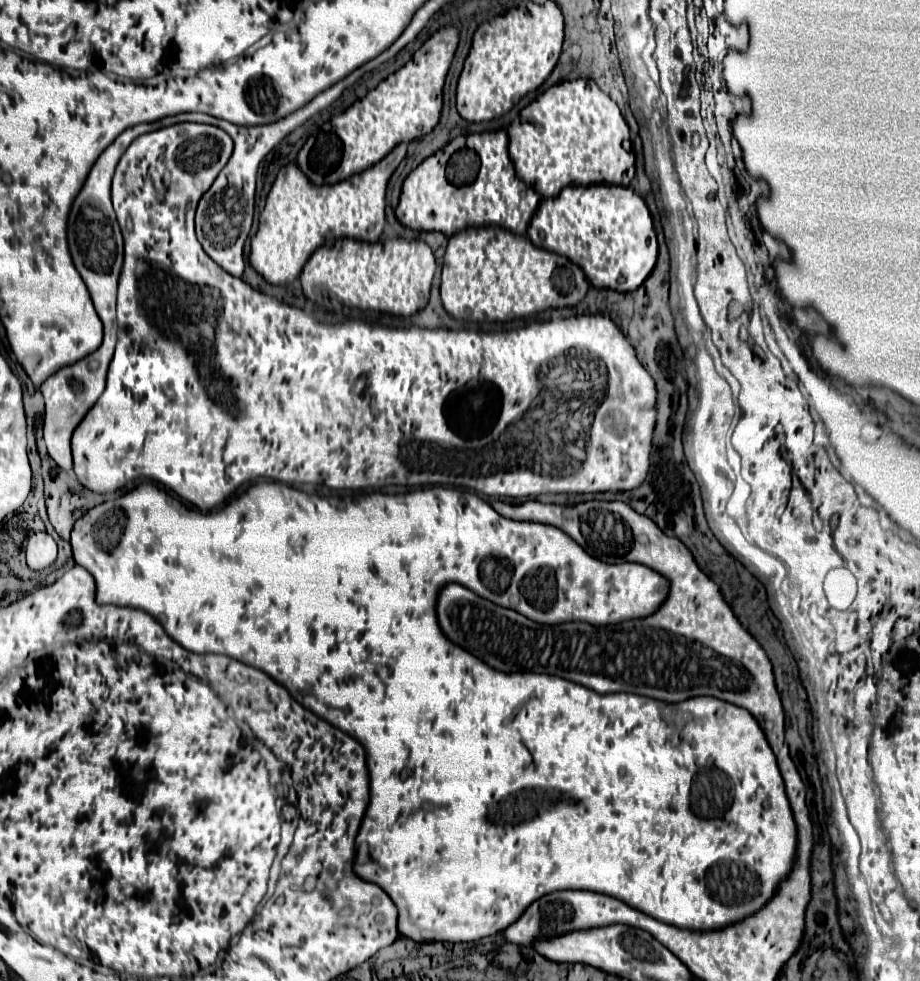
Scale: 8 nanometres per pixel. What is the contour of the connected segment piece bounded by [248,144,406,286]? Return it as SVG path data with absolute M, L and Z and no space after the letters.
M398 144L386 158L382 158L378 164L374 164L372 168L342 180L338 184L332 186L320 186L316 188L314 184L308 182L308 178L296 168L296 164L288 164L284 166L278 176L276 182L272 184L272 190L266 198L266 206L260 212L258 218L258 230L252 238L250 244L250 266L268 282L268 284L290 284L294 278L300 276L306 260L312 256L314 250L318 250L320 246L328 244L332 238L352 238L358 242L376 242L382 234L384 228L384 194L386 194L386 184L388 178L392 176L392 172L398 168L398 164L402 162L402 158L406 156L406 144Z

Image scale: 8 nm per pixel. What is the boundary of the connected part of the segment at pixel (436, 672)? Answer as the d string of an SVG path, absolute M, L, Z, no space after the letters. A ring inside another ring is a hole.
M277 481L258 482L222 510L202 514L192 508L184 508L180 500L172 498L156 484L144 482L124 496L88 510L74 524L70 544L76 564L86 568L96 580L98 604L116 604L146 610L166 630L166 634L170 634L170 638L174 638L174 642L178 642L186 650L196 654L224 654L266 672L270 678L282 684L302 706L306 706L338 730L350 734L364 746L370 772L370 802L356 836L354 872L362 880L380 886L390 896L390 900L398 908L398 932L404 938L410 938L414 942L476 942L506 930L506 926L514 924L520 918L530 902L556 890L592 890L618 898L628 906L676 928L698 932L720 930L762 910L772 900L786 876L792 872L796 860L794 852L798 846L794 814L784 790L782 774L778 774L776 756L766 740L764 730L748 710L712 696L696 696L678 704L668 704L636 694L598 694L590 688L582 688L558 676L532 672L504 674L488 668L480 658L450 642L440 630L438 618L434 614L438 592L446 584L456 582L472 590L480 598L486 598L504 608L512 608L540 624L588 622L594 626L608 626L624 620L646 618L664 604L670 582L644 564L606 564L586 554L586 550L576 540L572 540L556 526L504 518L496 514L496 510L476 492L442 485L413 488L406 494L370 492L340 498L306 494ZM118 516L124 516L124 522L120 522ZM314 590L330 590L330 598L350 598L350 602L354 602L354 606L358 606L358 610L366 614L366 626L362 626L362 630L366 630L366 642L362 642L362 654L358 654L358 658L350 662L350 686L346 686L346 674L338 678L338 674L330 674L330 670L314 670L314 666L302 666L302 650L298 650L298 634L302 634L302 630L290 630L290 618L298 614L298 606L302 606L302 602L310 602L310 598L314 598ZM422 722L430 722L430 734L438 738L442 754L438 754L438 766L430 770L426 786L418 790L418 786L410 786L414 770L406 766L406 734L410 734L410 730L422 730Z

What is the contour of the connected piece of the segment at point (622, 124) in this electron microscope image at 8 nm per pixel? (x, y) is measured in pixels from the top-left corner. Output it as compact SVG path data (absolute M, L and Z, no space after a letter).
M592 80L562 82L538 96L530 106L526 106L520 116L508 126L508 152L514 170L522 182L534 188L542 198L558 196L568 184L616 184L628 186L634 178L634 150L630 142L628 124L616 106L616 102L604 94Z

